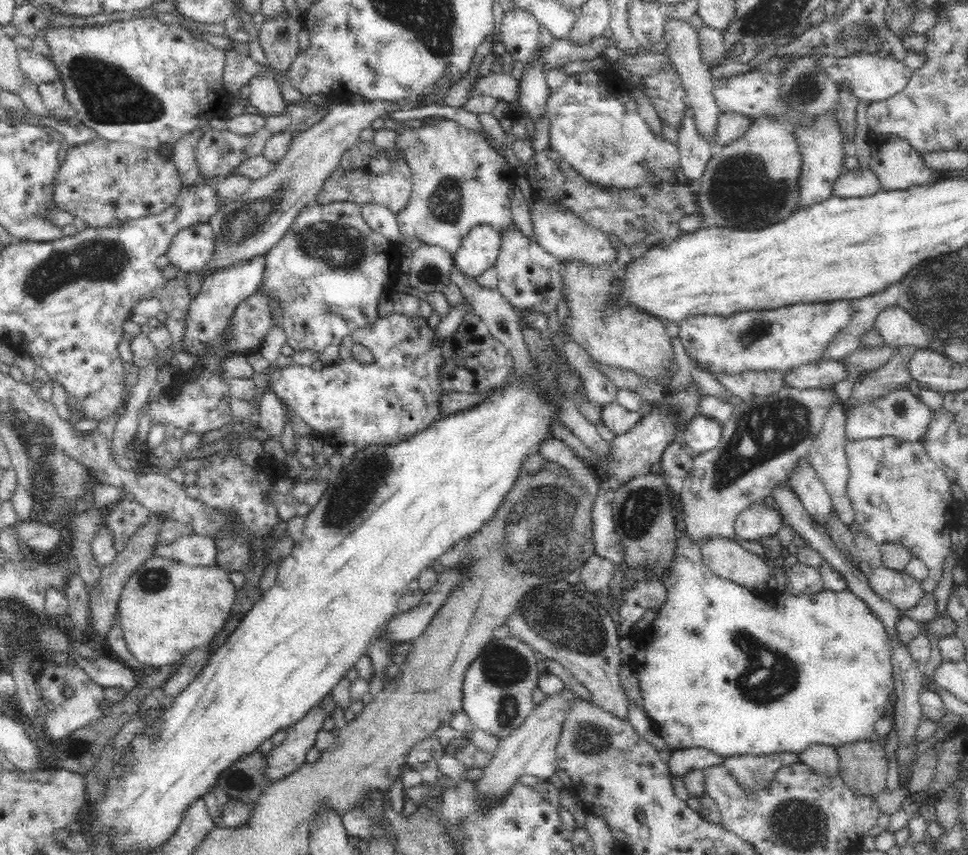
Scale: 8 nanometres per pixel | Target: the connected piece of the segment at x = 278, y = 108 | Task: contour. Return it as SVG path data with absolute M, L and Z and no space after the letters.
M254 76L248 83L250 104L264 116L282 116L288 103L283 90L267 76Z

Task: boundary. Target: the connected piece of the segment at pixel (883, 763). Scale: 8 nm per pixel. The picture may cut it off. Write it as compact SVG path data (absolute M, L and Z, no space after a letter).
M858 741L835 747L839 776L846 787L876 797L886 789L889 758L877 741Z

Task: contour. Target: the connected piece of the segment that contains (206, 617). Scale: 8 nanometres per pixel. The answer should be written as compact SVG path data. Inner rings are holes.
M151 557L144 561L126 581L126 584L121 590L119 601L117 604L117 623L119 629L123 631L123 641L126 643L126 648L130 651L130 654L134 656L136 662L144 664L147 669L158 668L159 666L166 666L175 664L177 660L182 658L185 652L188 652L191 648L202 646L204 643L210 643L213 636L222 628L228 616L229 610L233 607L234 595L236 590L232 581L229 579L229 571L220 568L218 565L214 566L188 566L180 562L172 561L169 559Z

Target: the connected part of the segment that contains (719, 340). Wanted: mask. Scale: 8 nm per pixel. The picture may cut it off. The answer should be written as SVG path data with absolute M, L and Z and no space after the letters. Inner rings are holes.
M831 301L831 302L820 302L820 303L797 303L790 304L789 306L782 306L781 308L770 309L770 310L744 310L734 312L734 314L720 315L720 314L690 314L687 315L682 321L678 321L677 324L680 326L679 338L685 347L688 358L695 364L696 361L702 361L706 365L708 374L712 374L714 371L745 371L748 369L754 370L779 370L784 372L785 370L794 368L798 365L803 365L810 362L815 362L815 358L824 350L824 346L828 346L828 342L842 331L842 328L848 324L850 319L850 307L848 307L848 301Z

